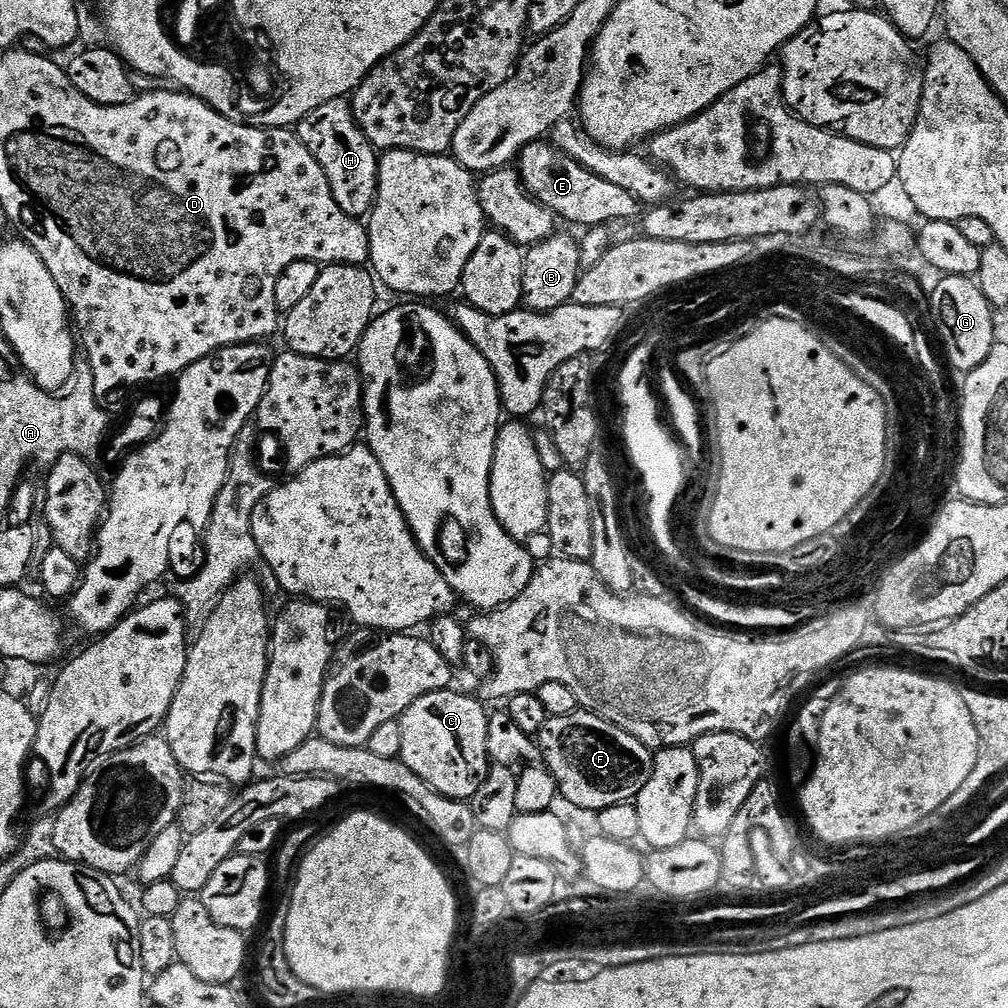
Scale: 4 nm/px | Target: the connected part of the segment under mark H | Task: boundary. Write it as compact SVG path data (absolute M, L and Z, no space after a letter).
M344 98L322 102L318 110L310 110L310 114L306 114L306 118L295 125L294 131L306 150L314 154L318 166L322 166L326 182L330 182L330 194L334 194L334 202L338 202L341 210L350 217L367 217L376 204L380 156L364 131L357 127L351 103Z

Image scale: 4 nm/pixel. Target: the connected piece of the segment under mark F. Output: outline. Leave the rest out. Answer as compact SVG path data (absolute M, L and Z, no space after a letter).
M587 710L569 716L549 716L539 734L543 763L556 780L561 797L576 808L598 814L606 806L627 804L650 782L653 753L626 730Z

